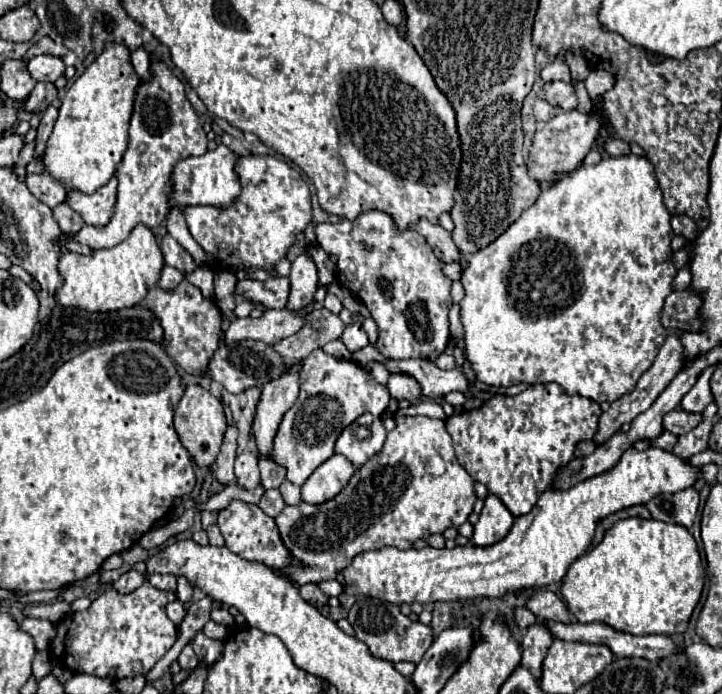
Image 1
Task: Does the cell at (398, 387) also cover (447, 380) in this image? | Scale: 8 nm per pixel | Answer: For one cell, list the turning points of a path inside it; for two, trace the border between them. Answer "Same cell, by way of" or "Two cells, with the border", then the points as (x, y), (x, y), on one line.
Two cells, with the border (390, 373), (408, 373), (408, 376), (414, 377), (419, 382), (420, 388), (422, 389), (422, 395)

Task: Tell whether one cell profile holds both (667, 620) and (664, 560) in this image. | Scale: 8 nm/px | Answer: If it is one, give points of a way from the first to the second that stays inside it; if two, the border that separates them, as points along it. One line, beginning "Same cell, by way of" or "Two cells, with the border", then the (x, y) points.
Same cell, by way of (666, 601), (662, 585), (650, 571)

